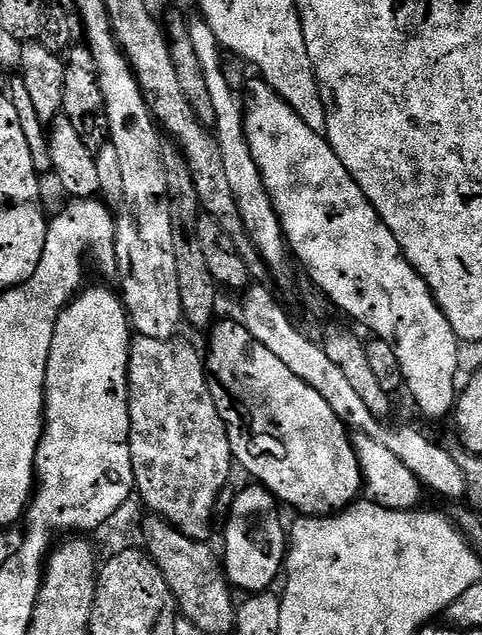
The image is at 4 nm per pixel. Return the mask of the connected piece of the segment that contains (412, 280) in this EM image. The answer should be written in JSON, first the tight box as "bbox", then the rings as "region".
{"bbox":[244,77,461,419],"region":[[[260,77],[248,87],[244,128],[250,141],[250,153],[254,153],[254,161],[258,161],[262,181],[266,181],[270,201],[274,201],[274,209],[295,262],[297,259],[301,263],[302,271],[317,283],[336,306],[337,312],[345,311],[350,318],[369,327],[375,338],[386,341],[386,345],[394,349],[402,365],[404,387],[412,394],[417,409],[428,419],[444,419],[447,415],[449,418],[458,394],[456,374],[460,371],[461,340],[457,339],[454,329],[450,329],[450,321],[446,321],[442,309],[438,309],[426,281],[422,281],[410,261],[406,261],[398,241],[394,241],[394,233],[386,229],[382,217],[378,217],[374,205],[366,201],[346,165],[338,161],[338,153],[334,153],[321,132],[310,129],[285,99]]]}

